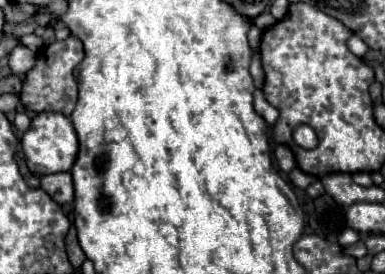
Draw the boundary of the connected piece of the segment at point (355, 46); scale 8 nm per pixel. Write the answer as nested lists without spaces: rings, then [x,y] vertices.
[[[353,35],[349,41],[347,41],[347,47],[357,55],[357,57],[363,57],[367,51],[369,51],[369,45],[365,45],[365,41],[361,41],[361,37]]]

